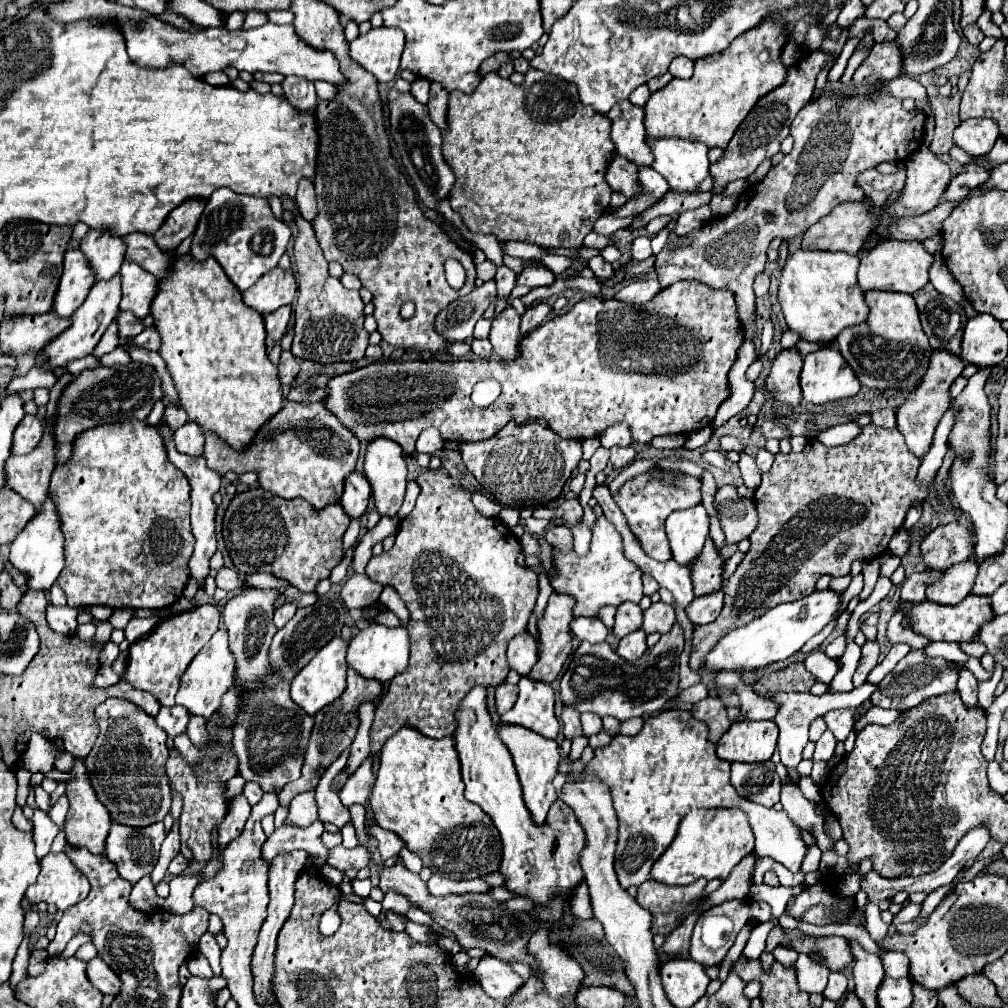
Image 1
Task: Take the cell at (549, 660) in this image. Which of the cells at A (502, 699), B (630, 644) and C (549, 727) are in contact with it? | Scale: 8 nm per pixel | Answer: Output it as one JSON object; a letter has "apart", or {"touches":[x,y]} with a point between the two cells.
{"A":"apart","B":"apart","C":{"touches":[538,679]}}

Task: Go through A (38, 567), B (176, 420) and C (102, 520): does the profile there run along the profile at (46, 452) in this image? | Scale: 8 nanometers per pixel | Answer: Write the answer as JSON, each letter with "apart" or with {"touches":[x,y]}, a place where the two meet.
{"A":{"touches":[43,505]},"B":"apart","C":{"touches":[49,481]}}

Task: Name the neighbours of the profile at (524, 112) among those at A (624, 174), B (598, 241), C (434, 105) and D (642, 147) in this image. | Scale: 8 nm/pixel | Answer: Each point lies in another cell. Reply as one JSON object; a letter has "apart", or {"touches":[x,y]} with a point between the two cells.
{"A":{"touches":[605,171]},"B":{"touches":[584,237]},"C":{"touches":[446,112]},"D":{"touches":[609,133]}}

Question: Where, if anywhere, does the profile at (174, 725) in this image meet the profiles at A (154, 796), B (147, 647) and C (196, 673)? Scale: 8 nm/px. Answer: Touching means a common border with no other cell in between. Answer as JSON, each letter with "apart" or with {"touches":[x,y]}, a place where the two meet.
{"A":{"touches":[160,727]},"B":{"touches":[167,706]},"C":{"touches":[184,707]}}

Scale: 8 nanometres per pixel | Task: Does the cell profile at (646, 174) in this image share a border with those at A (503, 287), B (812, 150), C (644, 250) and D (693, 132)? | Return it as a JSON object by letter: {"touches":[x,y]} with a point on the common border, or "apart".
{"A":"apart","B":"apart","C":"apart","D":"apart"}

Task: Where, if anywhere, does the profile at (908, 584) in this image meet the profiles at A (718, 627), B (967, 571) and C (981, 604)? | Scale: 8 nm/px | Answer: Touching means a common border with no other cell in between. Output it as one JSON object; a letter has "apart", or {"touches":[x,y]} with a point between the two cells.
{"A":"apart","B":{"touches":[932,583]},"C":{"touches":[914,601]}}

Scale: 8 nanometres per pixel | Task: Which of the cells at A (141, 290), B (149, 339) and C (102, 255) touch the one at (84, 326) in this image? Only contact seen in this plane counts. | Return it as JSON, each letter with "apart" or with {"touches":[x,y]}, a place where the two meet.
{"A":{"touches":[121,291]},"B":"apart","C":{"touches":[107,279]}}

